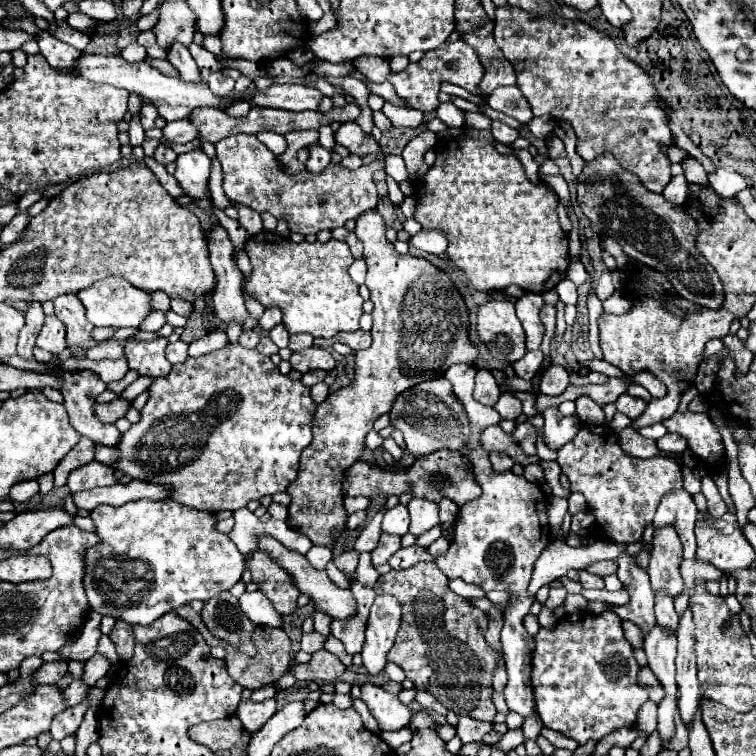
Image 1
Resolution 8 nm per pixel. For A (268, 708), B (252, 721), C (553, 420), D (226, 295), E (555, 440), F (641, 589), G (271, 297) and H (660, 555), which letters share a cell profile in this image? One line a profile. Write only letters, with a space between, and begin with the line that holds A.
A B
C E
D
F
G
H

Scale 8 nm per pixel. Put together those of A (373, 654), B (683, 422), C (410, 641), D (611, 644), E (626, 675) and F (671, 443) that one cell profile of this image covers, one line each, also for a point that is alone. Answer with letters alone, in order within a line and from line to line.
A
B
C
D E
F

